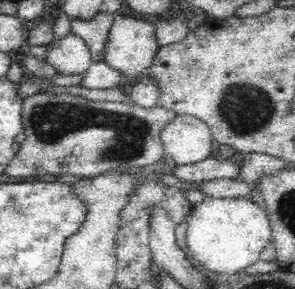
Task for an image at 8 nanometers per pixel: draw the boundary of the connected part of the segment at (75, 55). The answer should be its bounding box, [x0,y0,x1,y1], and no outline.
[44,33,93,74]

